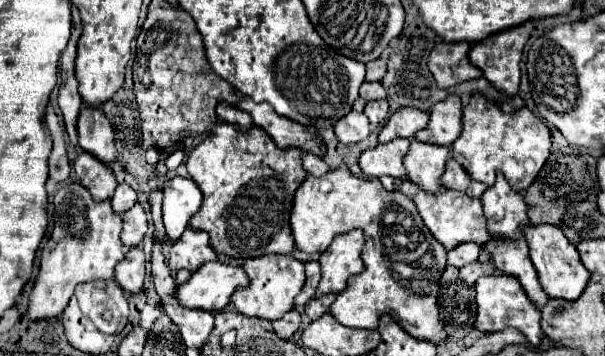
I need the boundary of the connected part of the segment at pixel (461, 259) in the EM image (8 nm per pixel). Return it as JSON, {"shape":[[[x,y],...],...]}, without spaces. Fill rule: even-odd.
{"shape":[[[463,242],[459,246],[455,246],[453,250],[447,252],[447,264],[451,266],[465,266],[465,264],[471,264],[477,260],[481,252],[481,246],[479,244],[471,244],[471,242]]]}

